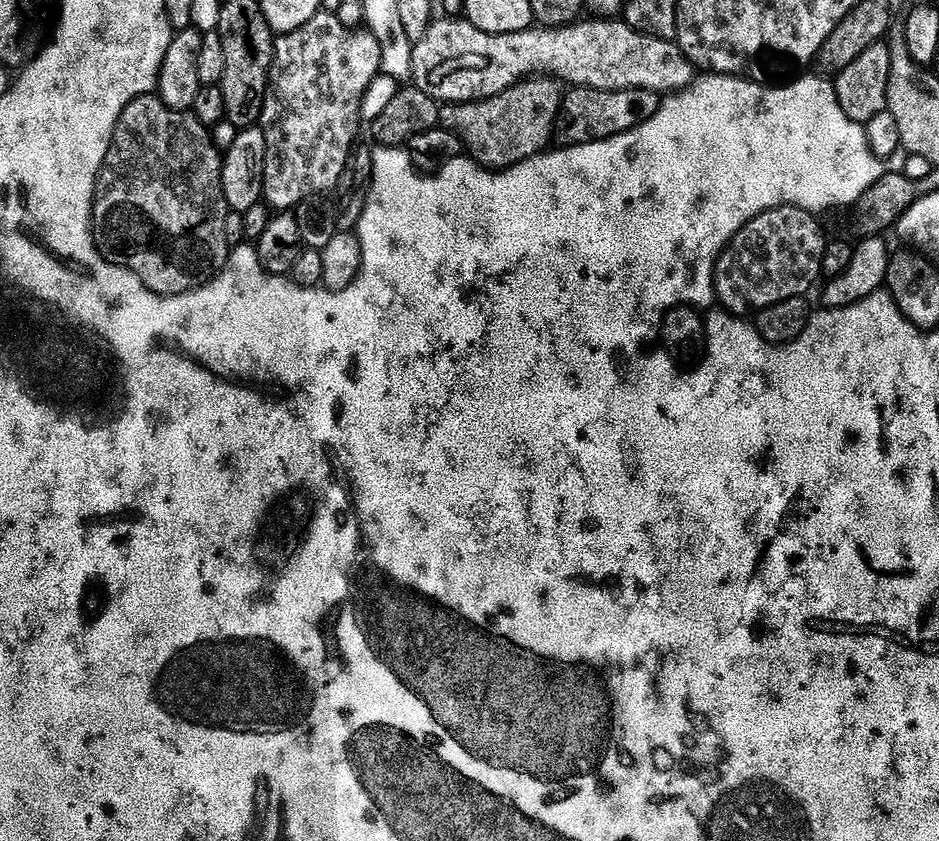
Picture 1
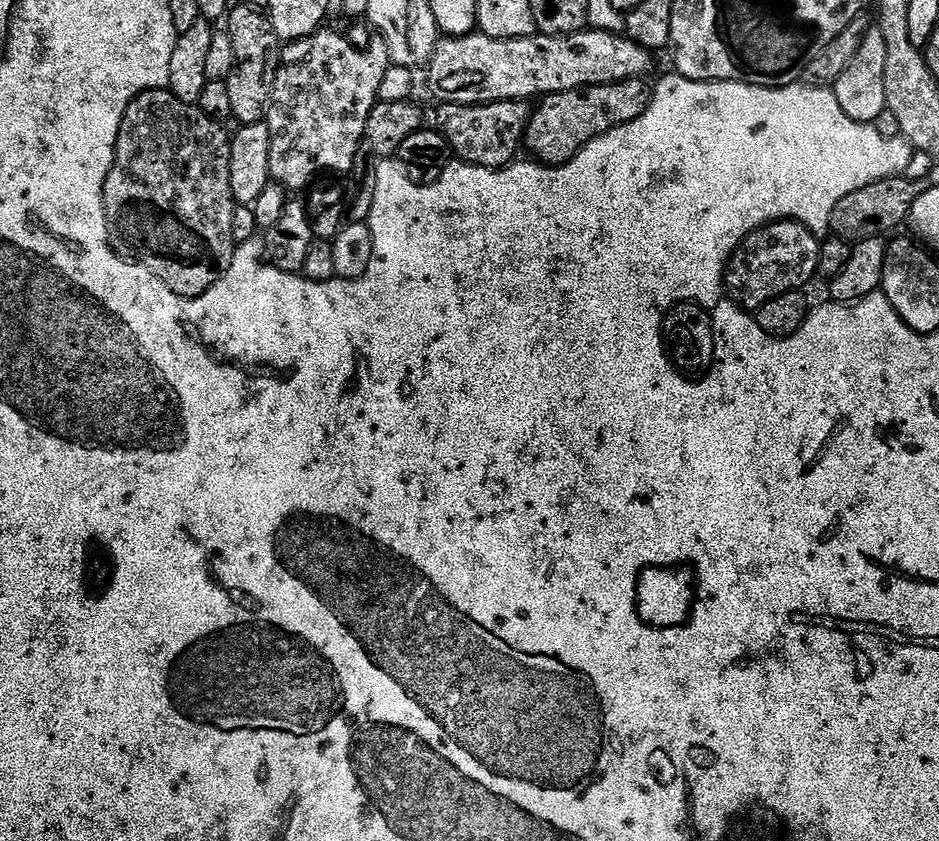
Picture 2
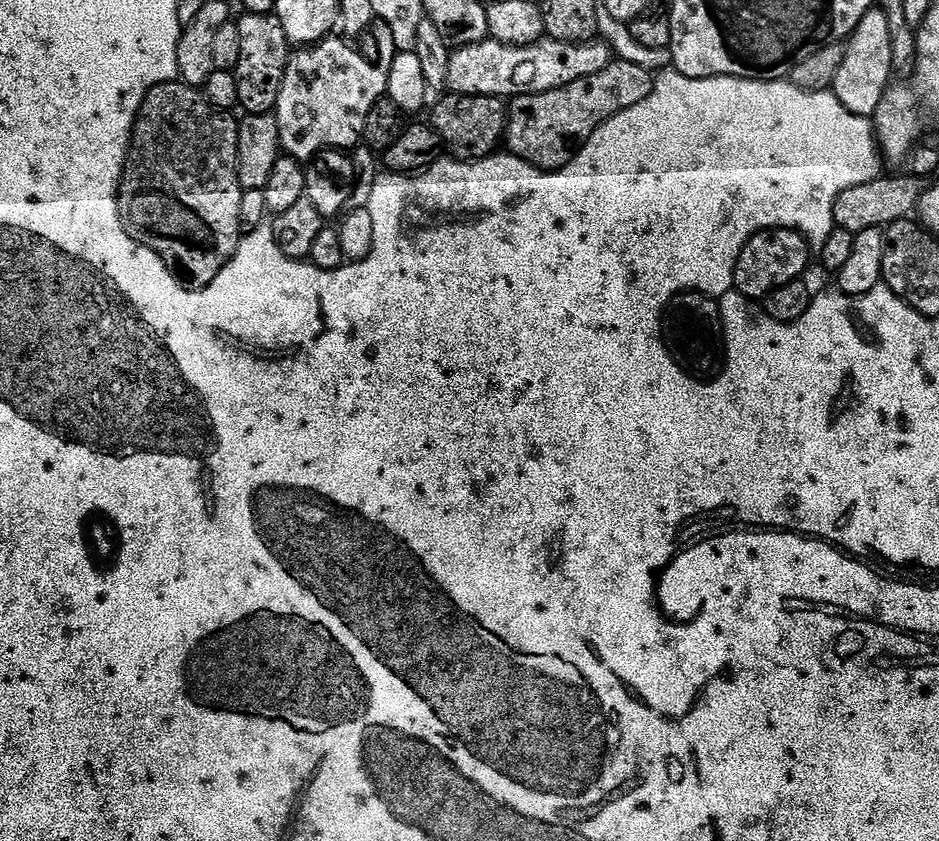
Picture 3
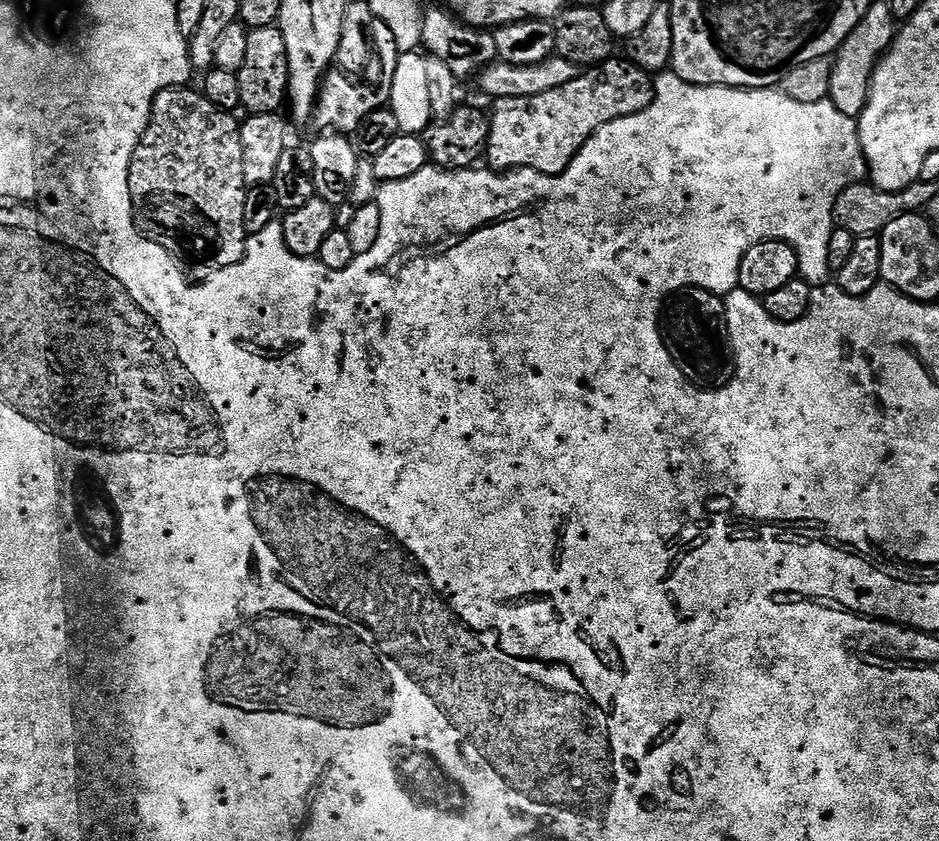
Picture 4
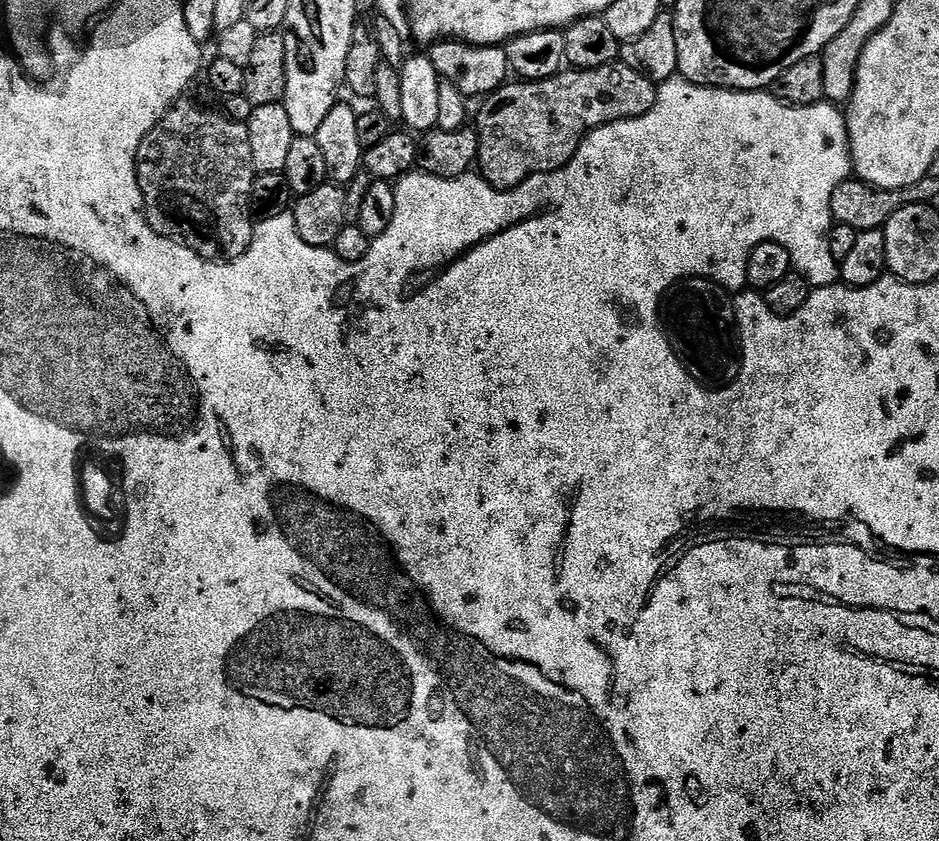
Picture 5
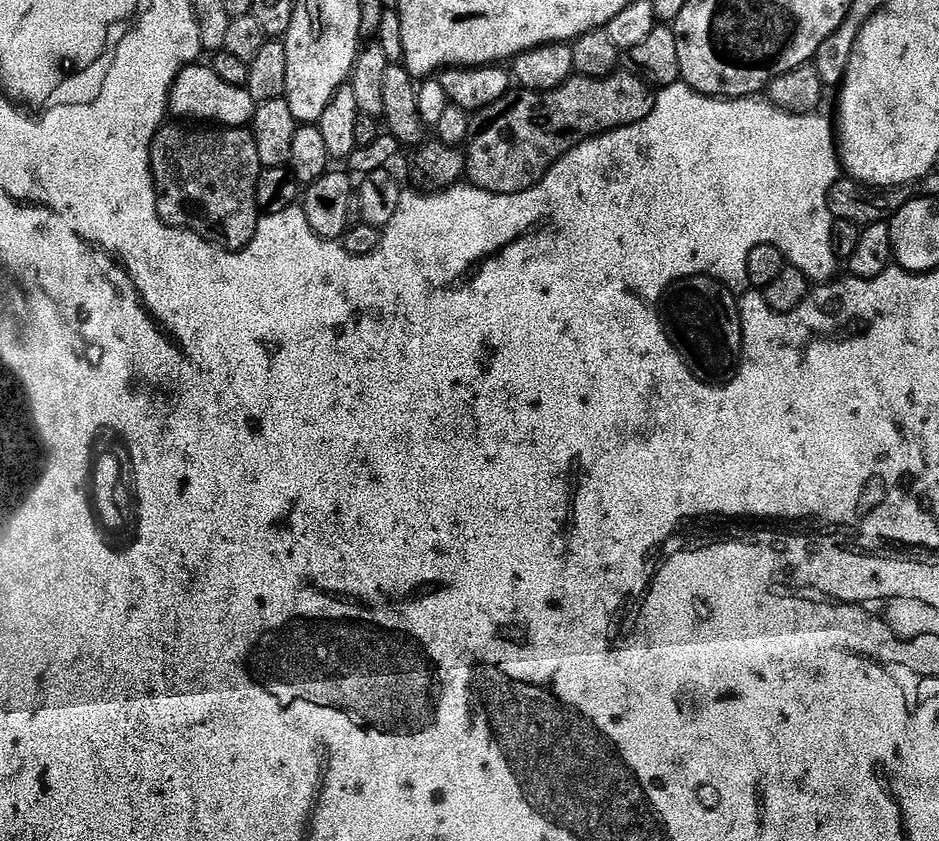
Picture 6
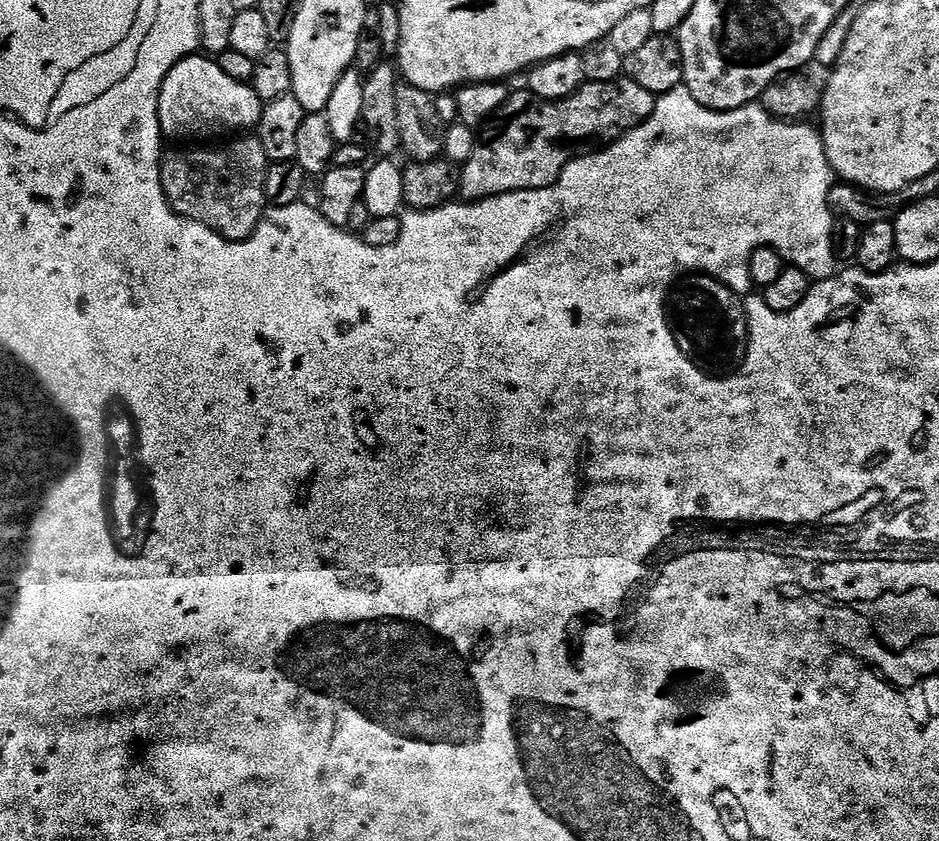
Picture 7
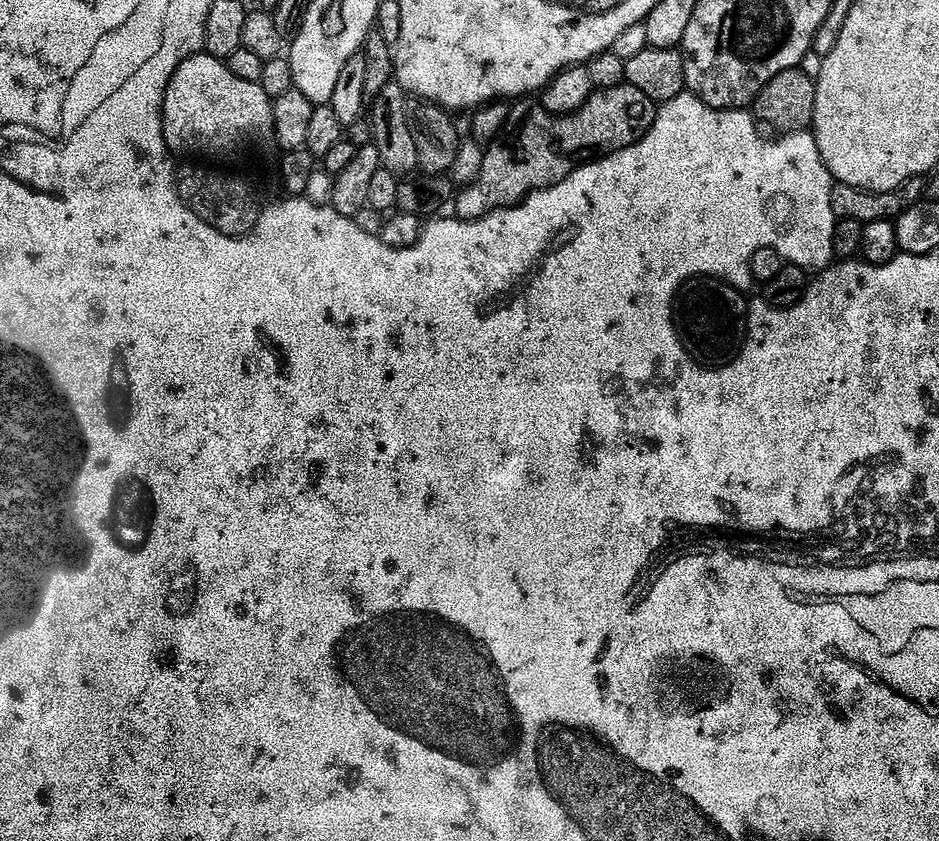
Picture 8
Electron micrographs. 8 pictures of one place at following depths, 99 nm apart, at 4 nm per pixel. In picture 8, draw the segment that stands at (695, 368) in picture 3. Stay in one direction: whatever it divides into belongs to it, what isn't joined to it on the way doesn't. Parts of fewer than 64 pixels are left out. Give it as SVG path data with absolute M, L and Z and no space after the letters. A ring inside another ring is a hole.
M693 278L680 285L672 306L672 321L684 348L697 364L723 366L739 356L748 337L749 301L744 296L741 289L720 278Z

